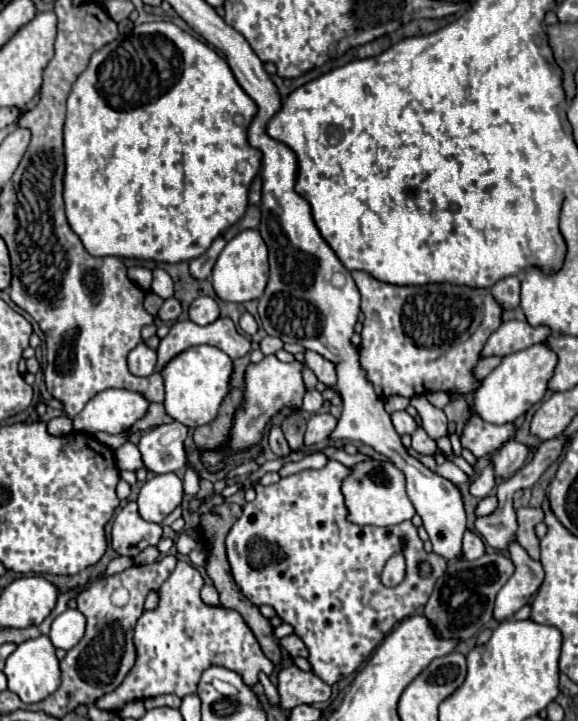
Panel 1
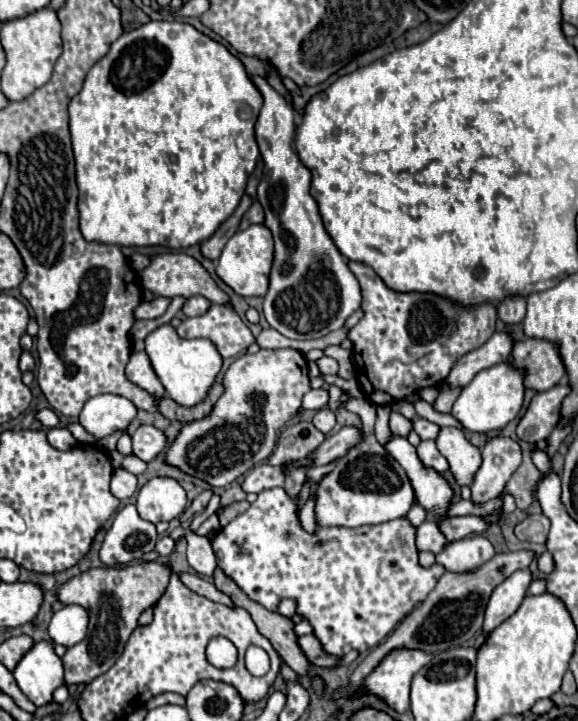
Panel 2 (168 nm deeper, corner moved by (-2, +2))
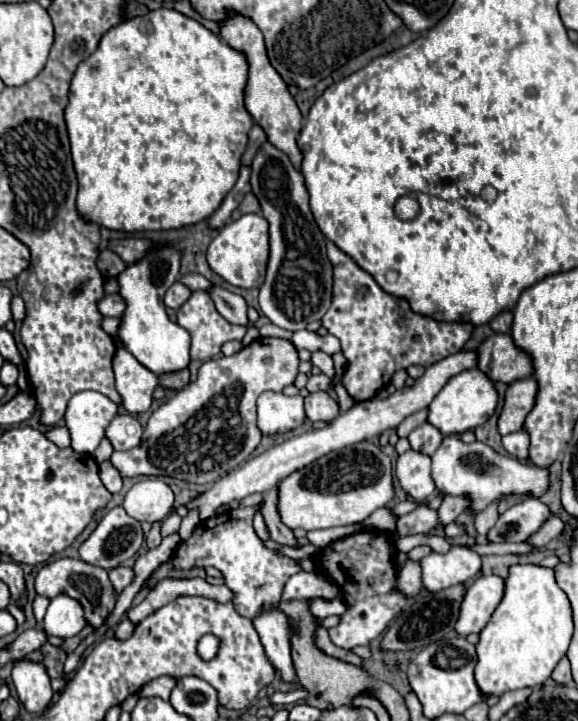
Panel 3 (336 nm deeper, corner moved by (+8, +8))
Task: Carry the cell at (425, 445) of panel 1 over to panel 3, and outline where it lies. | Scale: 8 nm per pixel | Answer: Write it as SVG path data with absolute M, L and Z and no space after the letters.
M408 450L402 456L398 456L396 478L402 490L416 502L422 502L436 490L430 476L430 458L414 450Z

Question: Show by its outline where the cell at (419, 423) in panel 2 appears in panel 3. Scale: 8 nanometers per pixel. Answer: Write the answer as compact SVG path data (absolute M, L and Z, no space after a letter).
M426 422L422 426L418 426L416 430L412 430L408 436L410 448L416 452L422 452L426 456L432 456L438 450L438 446L442 444L442 440L444 440L442 432L438 432L438 428L434 428L432 424L426 424Z

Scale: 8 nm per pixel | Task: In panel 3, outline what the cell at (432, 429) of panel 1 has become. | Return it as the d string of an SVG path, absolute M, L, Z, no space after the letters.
M446 436L432 456L432 480L434 486L444 496L464 496L468 504L468 512L478 514L494 500L502 500L506 496L532 496L540 498L550 488L550 472L548 468L538 468L534 464L524 464L518 458L502 456L492 450L484 442L464 444L458 436Z

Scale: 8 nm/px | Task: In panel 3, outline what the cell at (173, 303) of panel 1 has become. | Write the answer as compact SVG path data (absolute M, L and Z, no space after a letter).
M106 294L102 300L98 300L98 312L102 316L114 316L120 318L124 312L124 300L118 294Z

